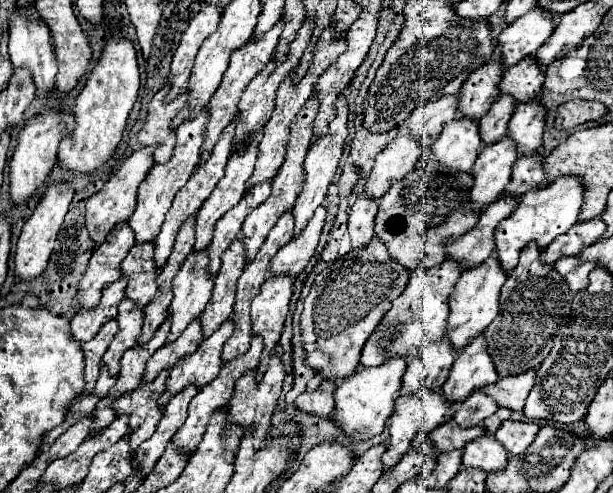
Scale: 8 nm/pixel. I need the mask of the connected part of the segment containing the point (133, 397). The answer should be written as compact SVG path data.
M140 386L136 392L132 394L126 394L122 398L118 398L114 404L112 404L112 410L116 412L116 416L120 414L128 414L128 422L130 422L130 436L142 426L144 418L148 416L148 412L152 408L156 408L158 404L158 398L160 398L160 392L154 392L154 386Z

